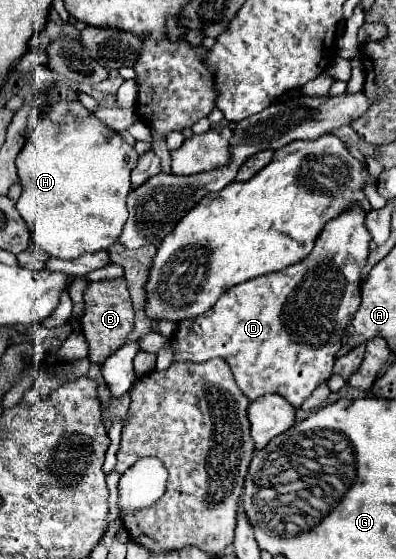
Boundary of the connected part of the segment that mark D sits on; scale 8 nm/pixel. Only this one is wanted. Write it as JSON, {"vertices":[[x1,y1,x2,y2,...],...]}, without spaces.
{"vertices":[[349,208,341,216,329,220,317,238,313,252,301,260,301,264,291,264,285,272,271,272,269,276,237,284,217,300,215,308,209,308,205,314,185,320,183,324,179,322,179,328,171,338,177,360,207,362,215,356,223,358,231,366,237,386,250,401,265,392,277,392,295,408,301,408,311,392,333,372,335,354,339,352,347,326,359,308,359,276,367,264,369,242,371,236,365,228,365,212]]}

